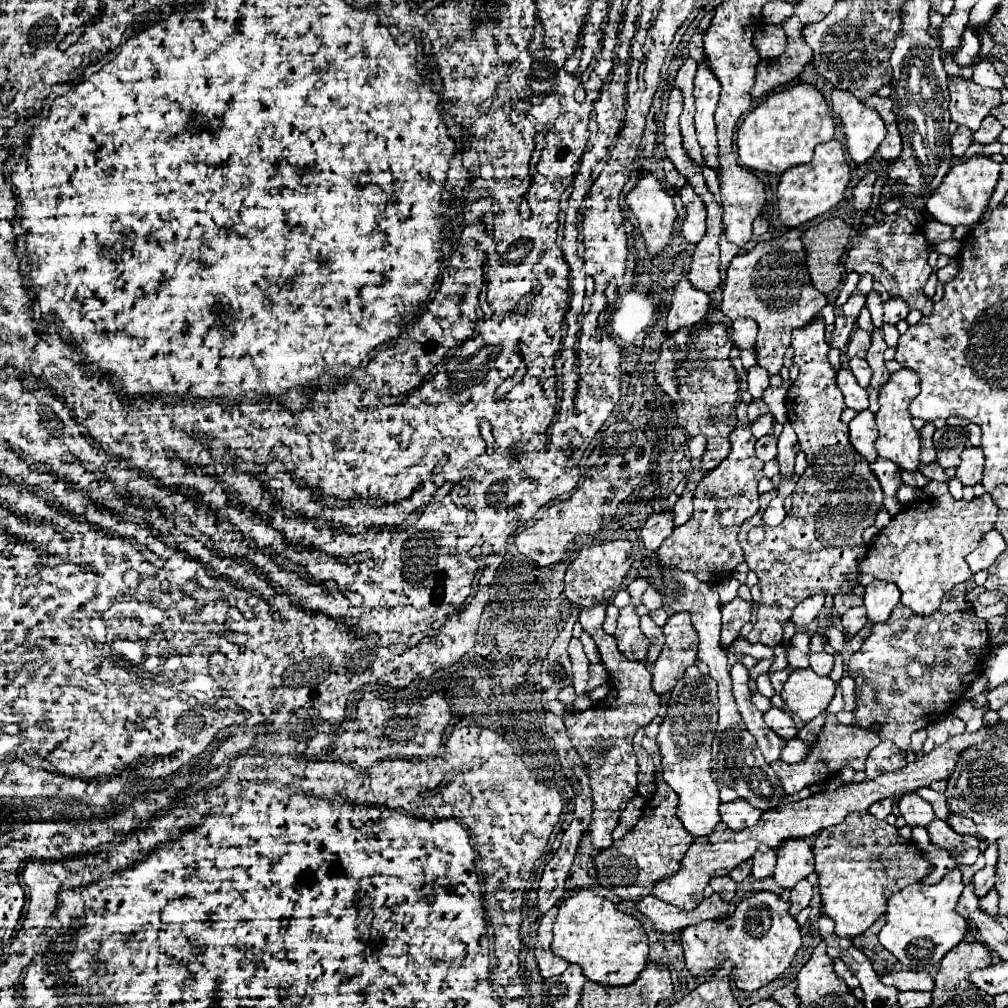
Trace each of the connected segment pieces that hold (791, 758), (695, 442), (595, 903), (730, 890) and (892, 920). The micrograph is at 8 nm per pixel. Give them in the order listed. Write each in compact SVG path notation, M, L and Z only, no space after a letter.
M791 739L791 741L787 741L787 745L785 745L783 753L781 753L781 761L785 761L785 763L805 761L809 749L811 749L809 743L805 743L801 739Z
M697 435L697 437L691 439L691 443L689 443L689 453L691 453L691 457L699 459L699 457L705 453L705 449L707 449L707 439L705 439L703 435Z
M591 889L569 891L569 897L559 905L553 931L553 953L569 963L579 963L585 977L593 983L609 987L631 985L647 965L649 945L641 923L635 917L621 913L611 901L597 897Z
M715 877L715 879L711 879L711 887L715 893L721 895L723 901L731 901L737 891L737 885L731 877Z
M953 869L937 885L915 883L891 895L885 913L887 923L879 931L879 943L907 967L927 967L939 963L943 955L959 945L967 933L967 921L955 911L961 893L961 871Z

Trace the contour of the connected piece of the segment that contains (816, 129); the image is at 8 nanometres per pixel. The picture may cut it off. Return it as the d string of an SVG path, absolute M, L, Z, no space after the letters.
M793 85L779 93L773 93L765 103L755 107L737 131L737 153L739 163L747 169L781 175L793 165L809 163L813 149L819 143L833 139L835 119L823 95L813 85Z

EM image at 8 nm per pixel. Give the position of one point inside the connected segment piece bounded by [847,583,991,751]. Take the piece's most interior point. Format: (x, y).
(902, 690)

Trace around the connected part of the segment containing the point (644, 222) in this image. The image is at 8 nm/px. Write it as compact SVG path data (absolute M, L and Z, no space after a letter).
M643 175L625 199L639 221L649 255L659 255L665 245L671 243L677 221L671 195L663 191L661 183L653 175Z

